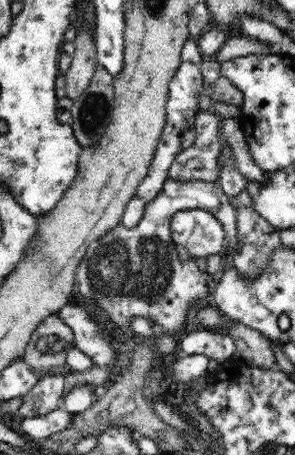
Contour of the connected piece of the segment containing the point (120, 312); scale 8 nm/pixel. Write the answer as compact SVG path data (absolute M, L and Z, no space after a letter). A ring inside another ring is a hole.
M169 176L159 194L147 203L143 219L137 226L127 228L123 223L117 223L101 238L90 243L75 270L72 300L81 301L90 311L99 308L99 312L107 316L107 324L111 324L111 332L115 333L121 344L127 340L127 336L133 336L135 343L143 340L144 337L135 334L130 327L138 316L151 324L161 324L167 330L166 334L176 333L187 320L187 310L209 296L207 274L195 266L195 260L179 260L171 236L170 222L173 216L191 209L214 215L224 227L225 244L231 244L239 250L236 210L221 186L201 180L181 182Z

